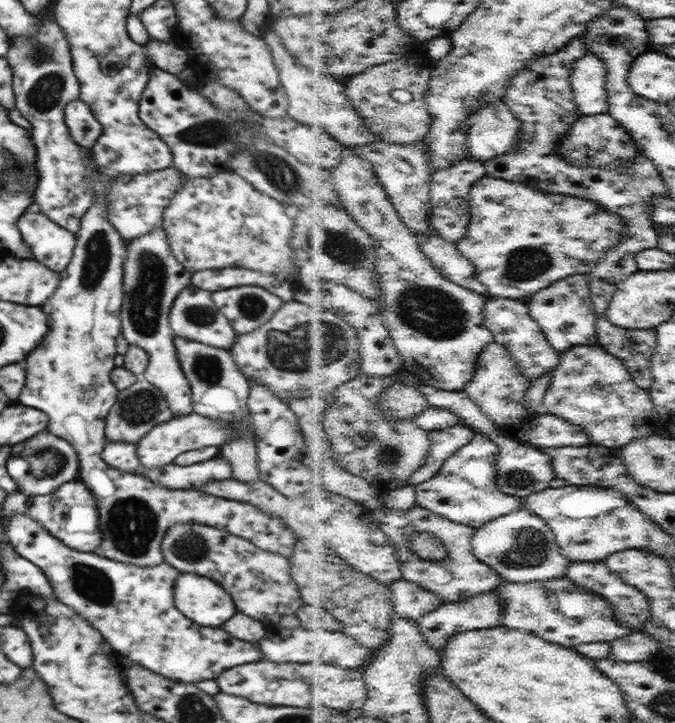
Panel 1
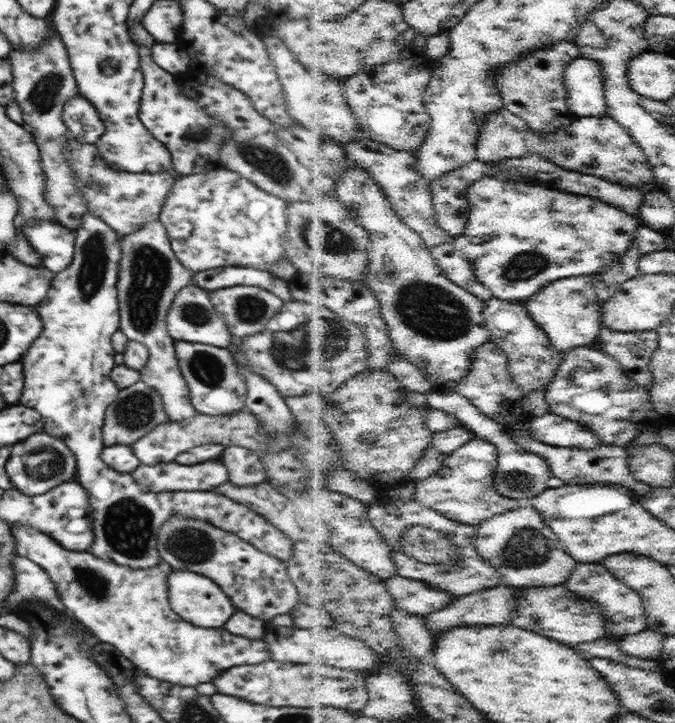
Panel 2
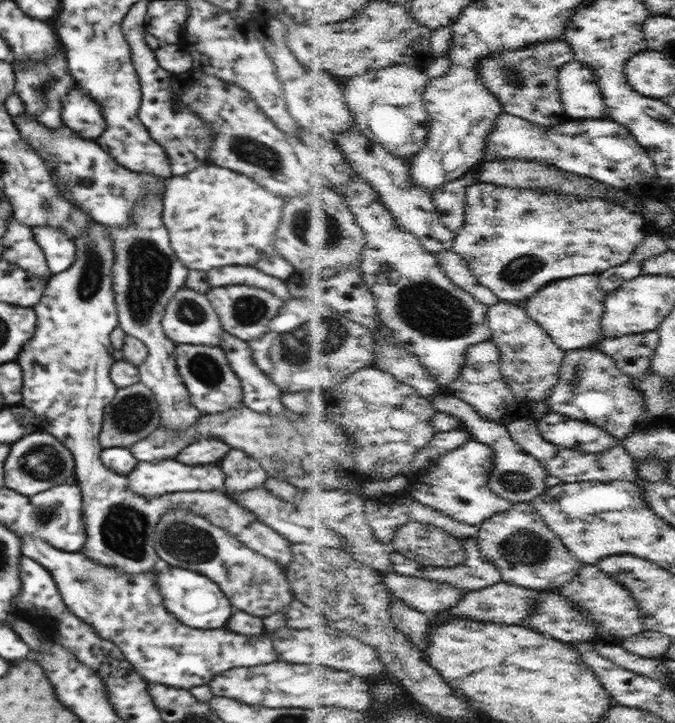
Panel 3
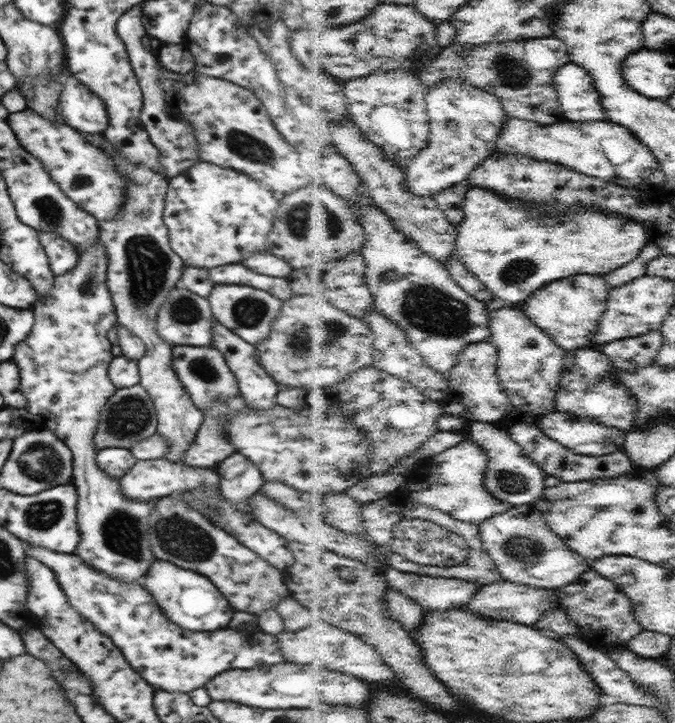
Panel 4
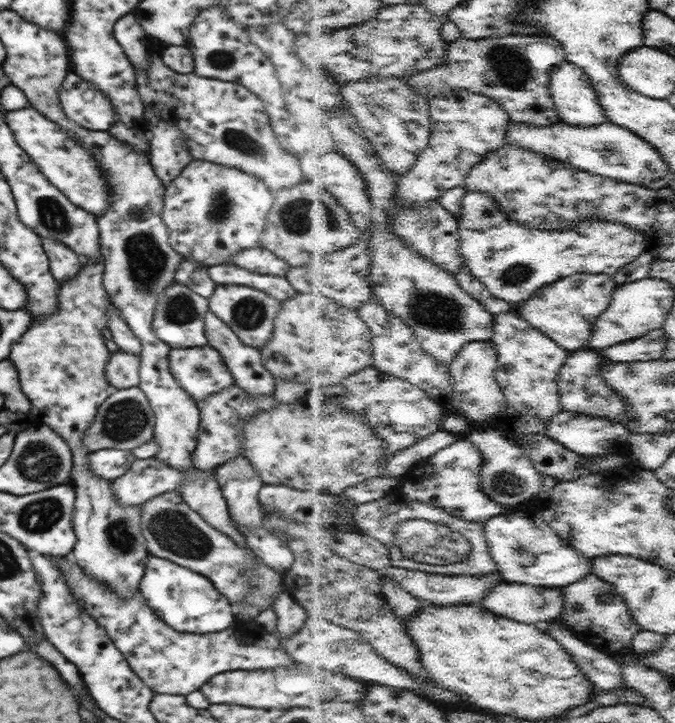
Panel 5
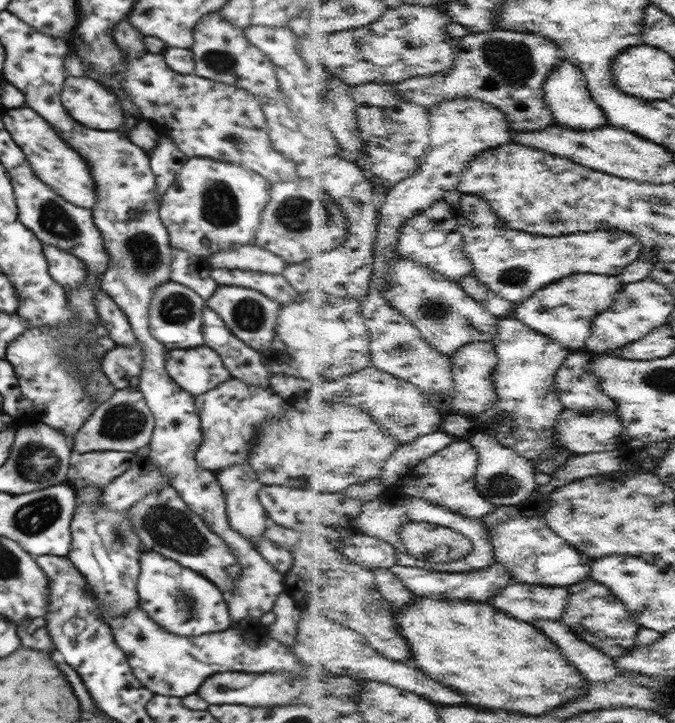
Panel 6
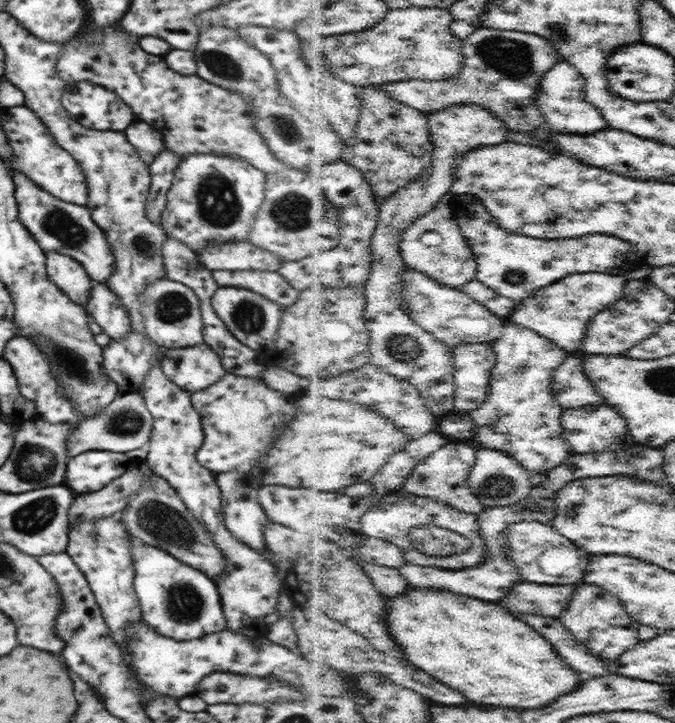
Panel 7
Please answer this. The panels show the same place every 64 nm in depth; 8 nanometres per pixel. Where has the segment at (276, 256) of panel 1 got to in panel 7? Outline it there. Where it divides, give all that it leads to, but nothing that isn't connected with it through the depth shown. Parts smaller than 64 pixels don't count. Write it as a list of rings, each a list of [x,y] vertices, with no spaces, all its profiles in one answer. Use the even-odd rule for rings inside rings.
[[[214,154],[186,155],[166,193],[161,225],[169,238],[186,244],[195,253],[206,246],[248,240],[265,198],[266,180],[261,171],[242,159]]]

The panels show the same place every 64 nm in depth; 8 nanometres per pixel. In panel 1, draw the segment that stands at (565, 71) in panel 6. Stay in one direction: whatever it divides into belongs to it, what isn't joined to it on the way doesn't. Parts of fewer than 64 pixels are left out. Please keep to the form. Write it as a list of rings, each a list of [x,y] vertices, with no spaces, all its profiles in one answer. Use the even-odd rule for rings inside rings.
[[[592,52],[578,60],[572,80],[583,114],[610,113],[609,72],[608,61]]]

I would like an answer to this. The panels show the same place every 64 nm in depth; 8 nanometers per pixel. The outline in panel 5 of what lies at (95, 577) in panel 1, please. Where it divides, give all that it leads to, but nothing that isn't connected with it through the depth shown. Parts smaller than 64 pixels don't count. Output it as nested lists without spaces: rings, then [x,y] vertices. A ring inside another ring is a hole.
[[[46,555],[46,558],[58,564],[66,584],[82,604],[82,610],[86,610],[98,627],[105,630],[130,668],[156,694],[186,696],[207,684],[212,676],[226,670],[268,670],[272,666],[278,668],[293,662],[282,649],[277,635],[274,636],[272,648],[270,634],[262,634],[258,638],[240,638],[240,632],[233,630],[232,626],[221,632],[204,635],[177,632],[166,621],[162,621],[150,605],[146,605],[140,590],[130,597],[120,598],[106,583],[90,577],[70,555]]]

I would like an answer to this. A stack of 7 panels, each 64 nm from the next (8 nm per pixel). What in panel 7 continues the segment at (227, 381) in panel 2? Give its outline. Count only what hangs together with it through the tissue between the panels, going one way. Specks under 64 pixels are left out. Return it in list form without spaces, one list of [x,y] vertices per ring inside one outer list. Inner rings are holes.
[[[206,343],[164,350],[161,367],[170,381],[190,393],[212,386],[227,373],[218,353]]]

